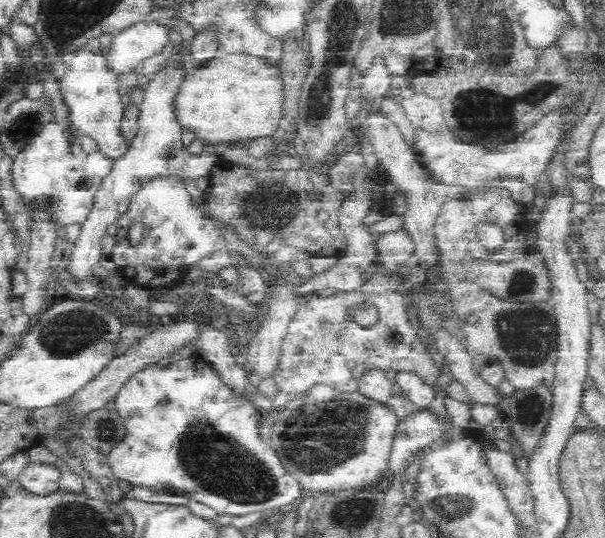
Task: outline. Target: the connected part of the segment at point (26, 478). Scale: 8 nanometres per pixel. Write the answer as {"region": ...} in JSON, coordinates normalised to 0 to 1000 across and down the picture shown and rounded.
{"region":[[[55,861],[26,887],[41,916],[78,922],[96,909],[99,874],[88,864]]]}

